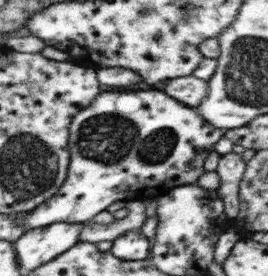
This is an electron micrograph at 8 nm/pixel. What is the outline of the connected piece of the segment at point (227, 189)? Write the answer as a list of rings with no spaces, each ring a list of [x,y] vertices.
[[[233,151],[220,157],[216,172],[220,178],[220,188],[217,189],[223,201],[227,218],[236,218],[240,211],[238,201],[239,184],[244,176],[246,163],[242,159],[242,154]]]

